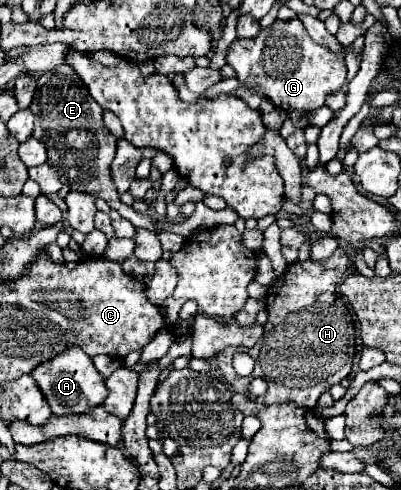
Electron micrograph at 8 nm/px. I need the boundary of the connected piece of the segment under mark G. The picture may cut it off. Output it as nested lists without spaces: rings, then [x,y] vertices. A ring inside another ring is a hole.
[[[295,17],[291,21],[275,21],[271,27],[261,29],[255,39],[235,39],[227,53],[227,63],[237,71],[237,79],[245,85],[257,85],[261,83],[265,87],[265,95],[273,101],[275,107],[283,111],[299,111],[309,113],[325,103],[325,97],[329,93],[335,93],[343,87],[347,67],[343,61],[345,53],[331,53],[329,49],[317,45],[305,31],[303,23]]]

